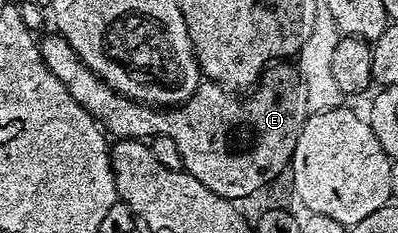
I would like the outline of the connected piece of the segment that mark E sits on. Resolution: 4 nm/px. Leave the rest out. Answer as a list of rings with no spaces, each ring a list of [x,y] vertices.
[[[50,33],[45,40],[40,40],[39,46],[47,69],[63,81],[63,89],[67,89],[114,140],[152,141],[157,135],[171,137],[171,141],[179,145],[182,168],[195,177],[195,181],[203,181],[211,193],[219,193],[219,197],[230,201],[242,201],[263,190],[284,171],[286,174],[293,162],[295,141],[299,141],[299,133],[310,114],[298,68],[288,67],[290,64],[285,61],[270,66],[256,86],[242,94],[245,95],[242,99],[237,96],[240,94],[220,83],[205,81],[182,106],[162,109],[136,103],[112,91],[61,35]]]

